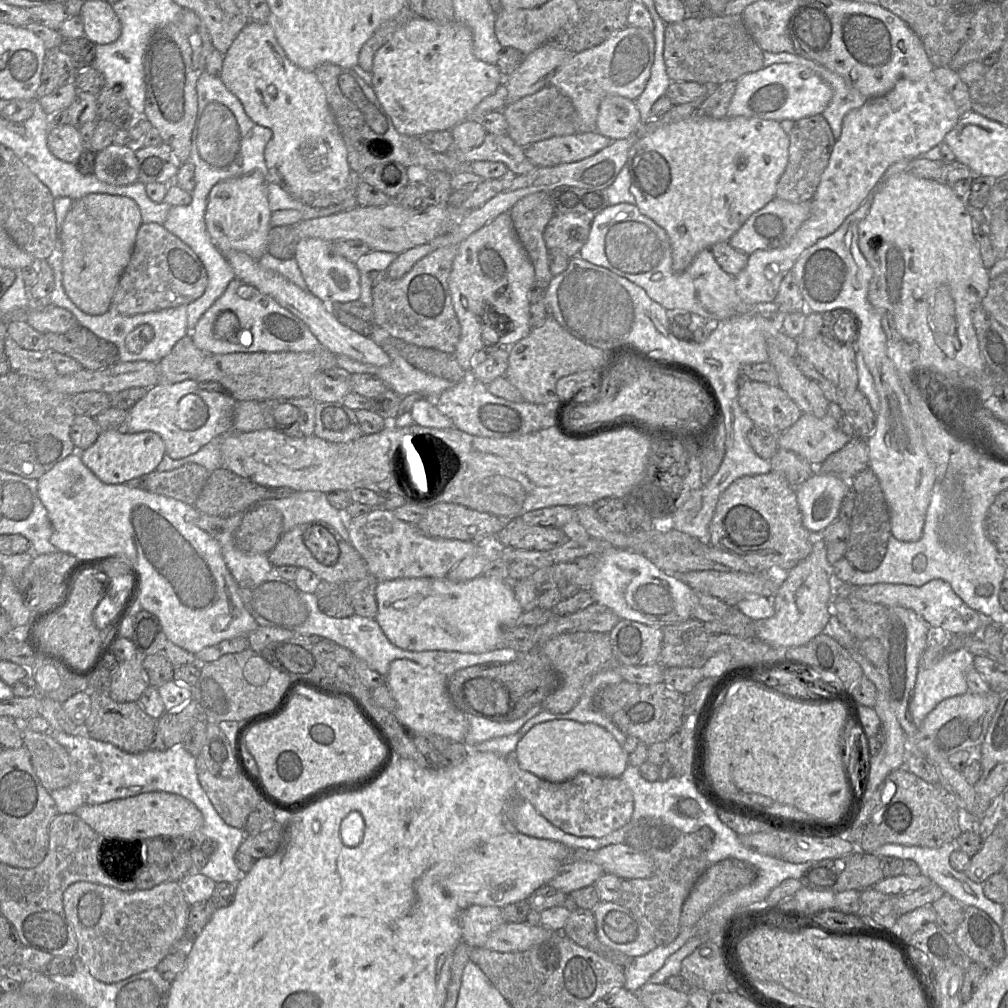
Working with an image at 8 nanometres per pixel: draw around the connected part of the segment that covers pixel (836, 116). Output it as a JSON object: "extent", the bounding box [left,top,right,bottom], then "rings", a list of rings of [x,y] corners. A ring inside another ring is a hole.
{"extent":[763,51,868,141],"rings":[[[763,51],[764,68],[780,63],[797,64],[806,67],[820,76],[832,88],[833,97],[821,115],[828,122],[834,139],[837,141],[841,136],[842,122],[845,115],[853,109],[863,106],[868,101],[868,98],[851,87],[842,76],[817,62],[790,53]]]}

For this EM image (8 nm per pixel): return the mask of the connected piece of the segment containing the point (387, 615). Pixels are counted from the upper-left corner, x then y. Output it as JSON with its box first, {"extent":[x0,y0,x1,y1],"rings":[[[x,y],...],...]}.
{"extent":[376,575,524,653],"rings":[[[480,575],[472,580],[464,582],[454,582],[448,578],[399,578],[395,580],[379,581],[376,591],[376,600],[378,605],[376,622],[379,624],[385,636],[395,646],[408,651],[455,651],[460,653],[485,653],[502,648],[502,632],[505,628],[513,628],[516,621],[524,612],[521,605],[515,598],[513,592],[513,583],[508,580],[500,580]]]}

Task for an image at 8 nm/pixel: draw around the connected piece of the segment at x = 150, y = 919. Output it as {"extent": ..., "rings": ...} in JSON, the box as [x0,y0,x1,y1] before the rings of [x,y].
{"extent":[62,880,190,984],"rings":[[[168,880],[151,889],[135,891],[121,891],[99,883],[78,881],[68,886],[62,900],[65,915],[77,940],[77,958],[95,979],[105,984],[114,984],[132,975],[156,969],[159,962],[186,937],[190,905],[179,881]]]}

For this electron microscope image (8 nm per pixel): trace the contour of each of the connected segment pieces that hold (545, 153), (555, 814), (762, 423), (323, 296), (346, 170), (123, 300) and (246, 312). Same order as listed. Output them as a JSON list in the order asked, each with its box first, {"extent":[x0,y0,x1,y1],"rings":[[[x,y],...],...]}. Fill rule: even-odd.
[{"extent":[523,131,612,167],"rings":[[[598,131],[577,132],[571,135],[553,136],[523,148],[527,158],[536,167],[549,167],[590,157],[609,146],[612,141]]]},{"extent":[504,752,634,837],"rings":[[[515,752],[504,756],[515,781],[516,797],[530,802],[550,823],[578,837],[604,837],[630,822],[634,797],[620,777],[598,777],[579,773],[573,778],[553,783],[522,770]]]},{"extent":[738,379,803,436],"rings":[[[743,379],[738,401],[755,426],[779,436],[803,414],[800,407],[779,386]]]},{"extent":[294,238,360,304],"rings":[[[302,238],[297,244],[294,259],[305,280],[307,290],[325,304],[359,301],[360,272],[354,263],[332,252],[332,242],[319,238]]]},{"extent":[220,21,351,196],"rings":[[[250,21],[239,32],[224,54],[220,79],[240,100],[249,118],[272,131],[272,137],[264,150],[268,181],[276,183],[291,196],[332,193],[347,186],[351,171],[347,161],[347,149],[328,105],[325,90],[313,71],[301,69],[289,60],[268,23]]]},{"extent":[111,224,207,316],"rings":[[[142,224],[129,263],[117,284],[111,307],[123,316],[133,316],[188,305],[204,294],[207,284],[205,267],[187,244],[163,225]]]},{"extent":[190,279,323,354],"rings":[[[239,279],[229,282],[224,293],[205,311],[190,332],[195,346],[207,354],[253,353],[253,352],[314,352],[323,349],[309,327],[297,316],[280,306],[272,297],[261,293],[254,286]],[[224,311],[233,312],[240,323],[240,330],[233,339],[221,340],[213,335],[213,326],[218,316]]]}]

